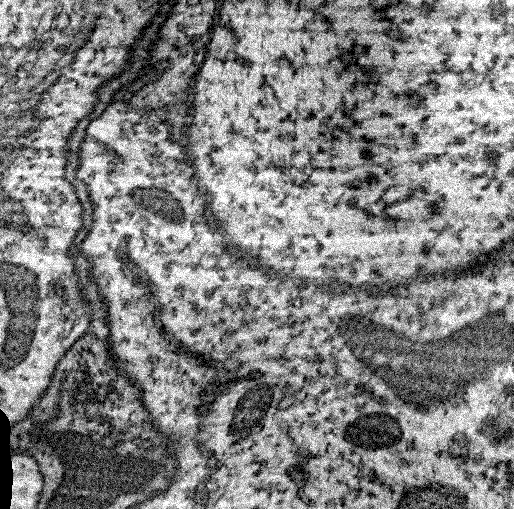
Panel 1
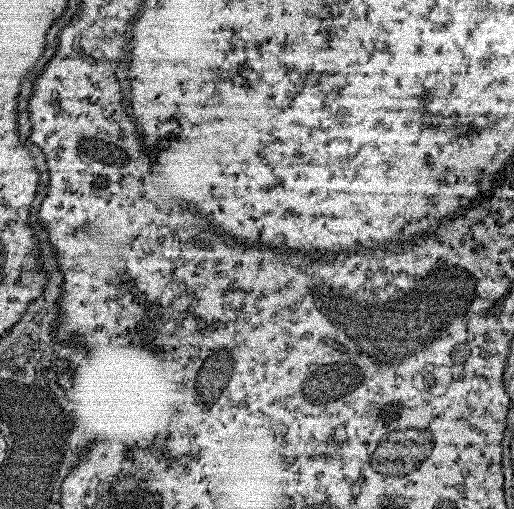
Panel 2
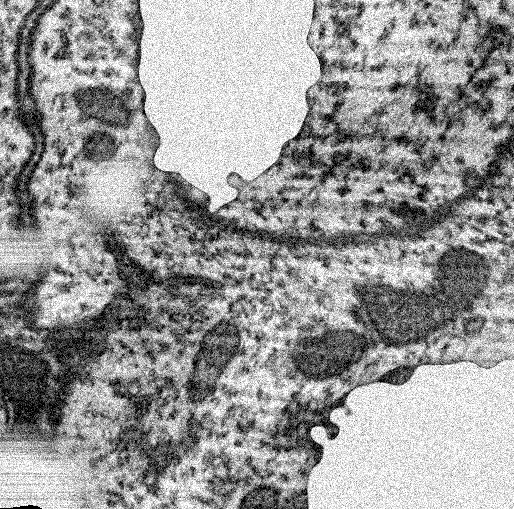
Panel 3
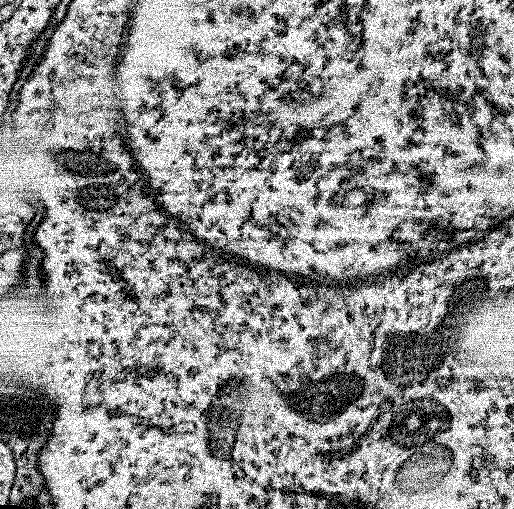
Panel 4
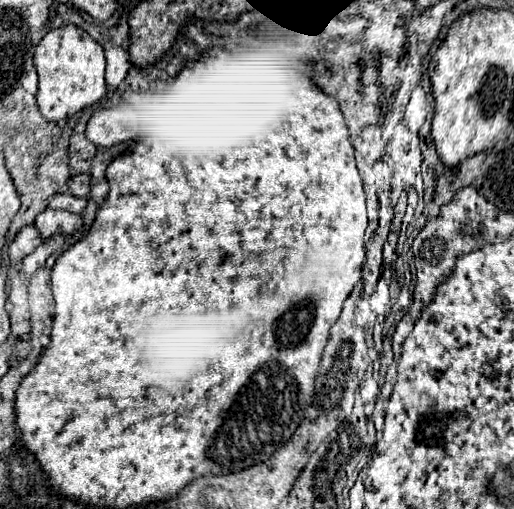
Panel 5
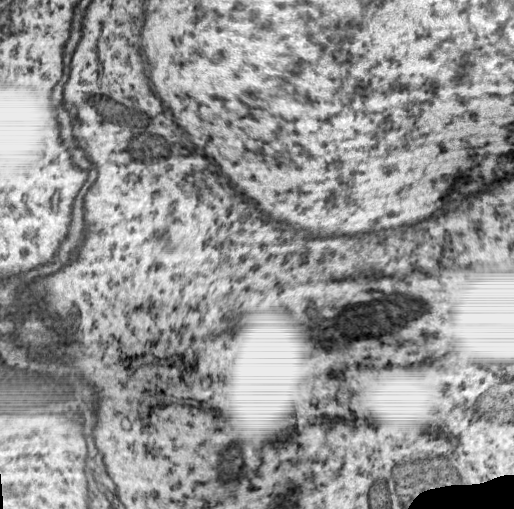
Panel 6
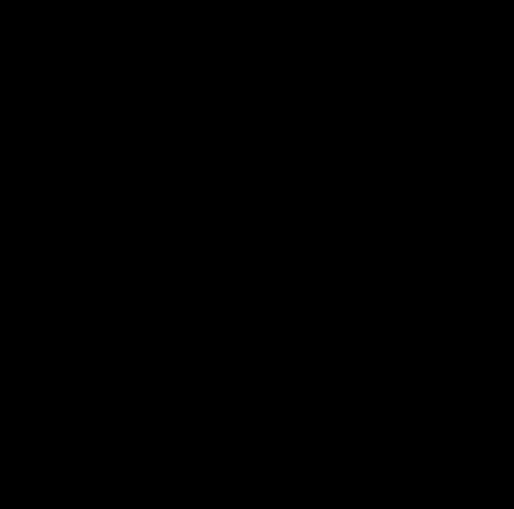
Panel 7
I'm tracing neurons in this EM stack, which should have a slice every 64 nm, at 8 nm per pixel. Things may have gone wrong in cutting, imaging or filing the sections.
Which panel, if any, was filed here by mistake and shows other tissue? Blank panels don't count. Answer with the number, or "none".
5

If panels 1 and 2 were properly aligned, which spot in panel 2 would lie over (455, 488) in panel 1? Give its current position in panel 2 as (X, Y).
(429, 417)

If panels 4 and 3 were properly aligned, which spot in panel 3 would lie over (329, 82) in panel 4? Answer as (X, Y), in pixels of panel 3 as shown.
(326, 55)

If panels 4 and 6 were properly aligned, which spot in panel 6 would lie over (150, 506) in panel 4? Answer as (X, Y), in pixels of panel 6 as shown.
(211, 497)

